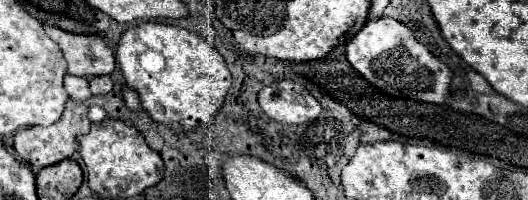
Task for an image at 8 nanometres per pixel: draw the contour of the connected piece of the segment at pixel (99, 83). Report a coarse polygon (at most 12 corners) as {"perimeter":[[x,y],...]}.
{"perimeter":[[108,75],[92,77],[90,89],[94,95],[112,91],[112,79]]}

